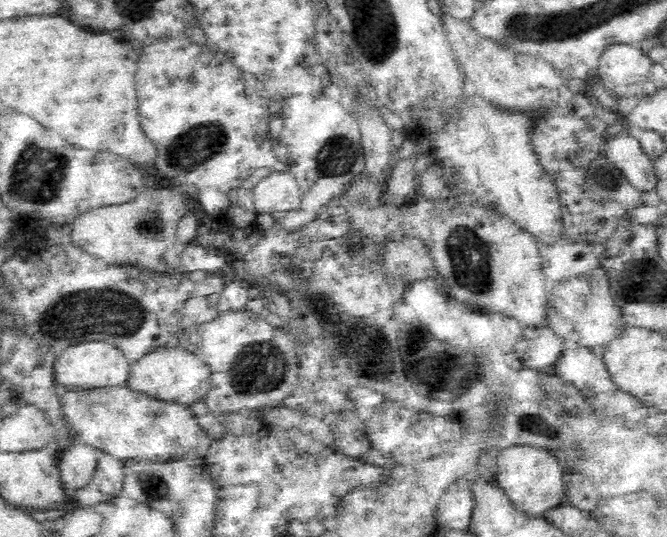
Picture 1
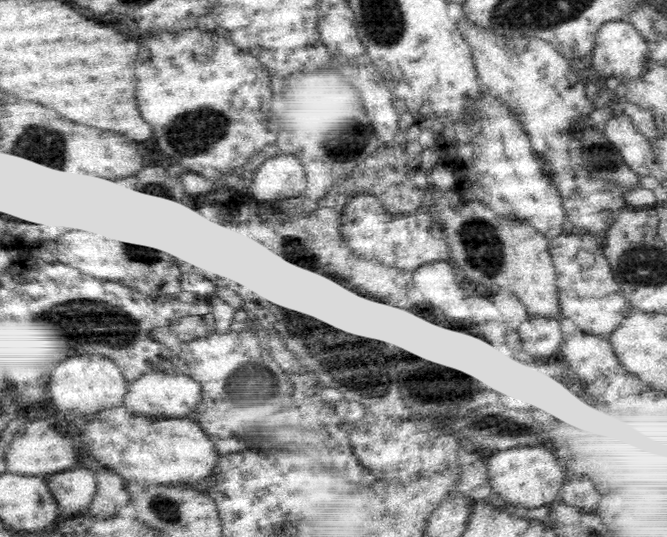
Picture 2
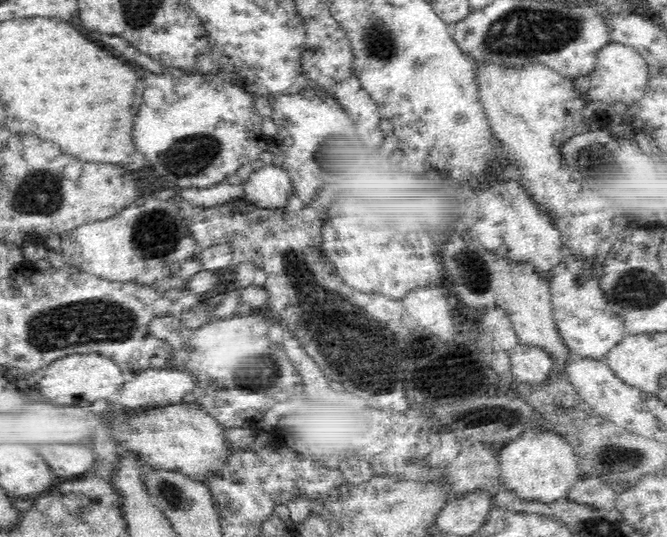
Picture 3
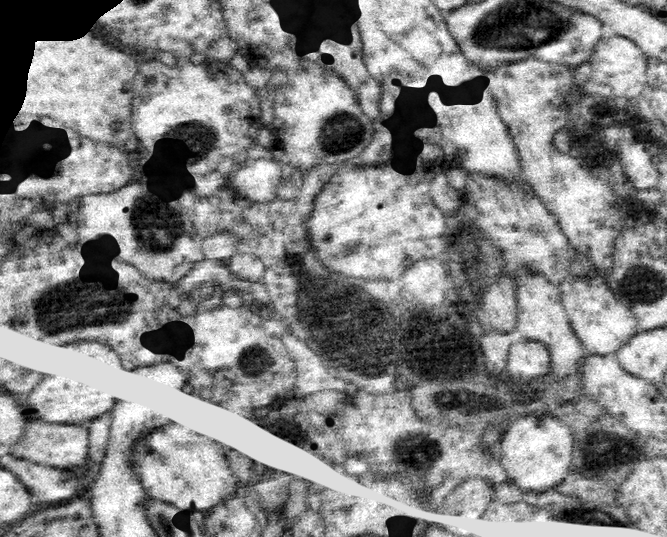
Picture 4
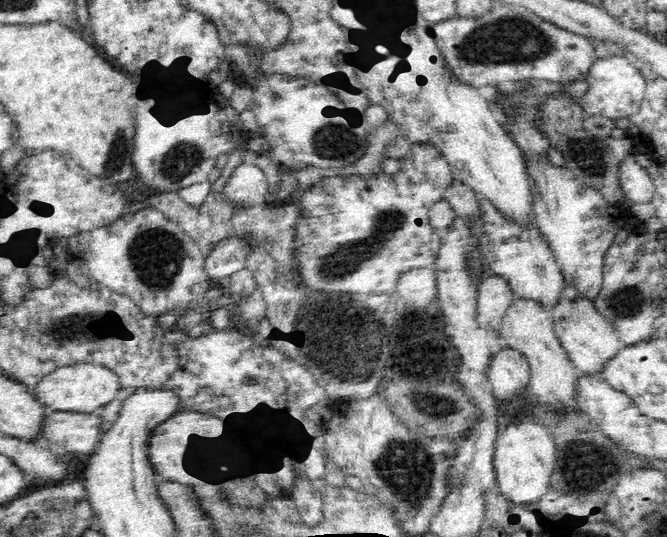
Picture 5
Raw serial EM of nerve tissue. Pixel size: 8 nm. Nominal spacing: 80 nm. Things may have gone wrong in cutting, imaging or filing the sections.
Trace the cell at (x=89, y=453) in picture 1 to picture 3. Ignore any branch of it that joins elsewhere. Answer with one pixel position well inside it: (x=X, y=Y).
(x=69, y=461)

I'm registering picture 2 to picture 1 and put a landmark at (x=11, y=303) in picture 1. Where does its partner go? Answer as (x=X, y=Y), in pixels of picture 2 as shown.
(x=8, y=309)

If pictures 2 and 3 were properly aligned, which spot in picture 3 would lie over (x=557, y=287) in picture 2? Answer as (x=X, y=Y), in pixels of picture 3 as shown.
(x=550, y=308)

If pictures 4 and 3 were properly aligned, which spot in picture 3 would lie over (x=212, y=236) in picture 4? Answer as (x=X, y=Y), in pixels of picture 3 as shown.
(x=216, y=244)

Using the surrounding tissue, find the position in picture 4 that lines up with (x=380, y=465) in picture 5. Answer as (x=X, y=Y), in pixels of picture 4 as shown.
(x=384, y=452)

